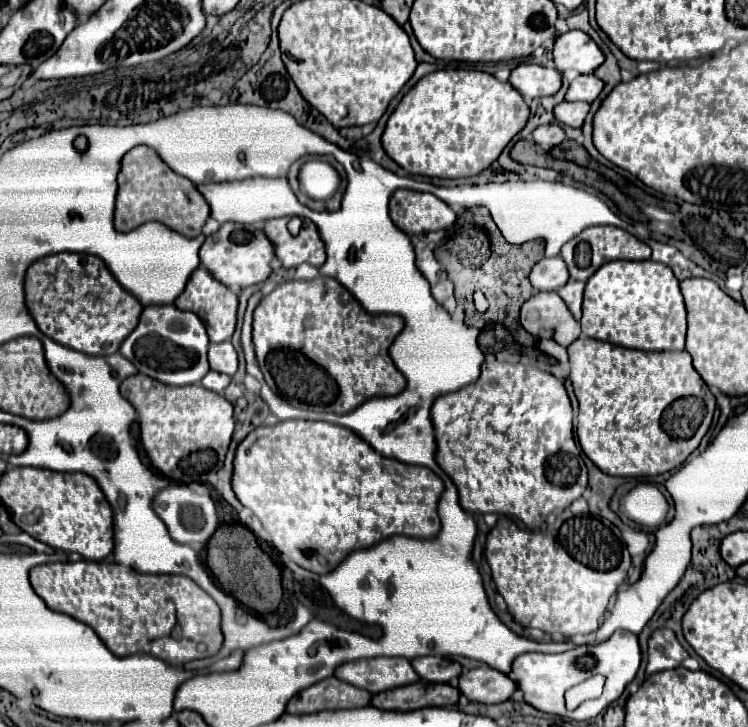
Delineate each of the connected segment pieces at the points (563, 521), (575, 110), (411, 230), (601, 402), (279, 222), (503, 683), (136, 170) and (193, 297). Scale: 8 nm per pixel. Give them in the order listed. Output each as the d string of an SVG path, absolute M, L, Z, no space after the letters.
M582 497L572 501L558 519L542 531L520 529L510 517L500 517L486 539L486 559L492 567L492 577L498 593L504 597L512 617L524 627L536 627L548 633L564 633L566 637L594 633L608 609L610 597L624 583L632 567L630 553L622 541L620 529L604 517L590 515L588 503Z
M562 101L554 109L554 117L556 117L558 123L564 123L564 125L580 129L584 125L584 119L586 119L588 111L590 111L588 103L568 103L568 101Z
M410 189L394 191L390 199L392 221L408 235L438 231L454 225L454 211L430 193L418 193Z
M582 335L568 347L568 355L570 379L580 405L576 425L578 441L598 469L616 477L654 477L680 467L700 445L712 423L716 399L692 367L692 357L686 351L658 353L624 349Z
M288 217L266 221L266 235L276 245L276 257L286 269L300 263L310 263L320 267L326 261L326 247L320 239L318 227L310 219L302 219L302 229L294 237L288 231Z
M484 665L484 667L464 673L460 677L458 689L470 701L494 705L494 703L508 701L514 695L514 691L518 689L518 685L508 675L498 673L496 669L490 669L488 665Z
M138 145L124 155L122 169L118 175L118 195L114 209L116 231L134 229L144 221L160 221L170 229L182 233L184 237L198 237L208 217L210 217L210 205L196 189L196 185L190 179L170 171L154 149L146 145Z
M198 267L190 279L188 285L184 289L184 293L176 299L178 309L186 309L186 311L194 311L198 313L198 317L202 319L202 323L208 329L208 337L212 343L222 343L228 341L234 333L236 327L236 309L238 309L238 297L220 281L216 281L204 267Z

